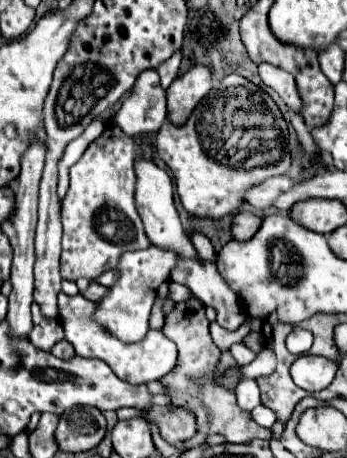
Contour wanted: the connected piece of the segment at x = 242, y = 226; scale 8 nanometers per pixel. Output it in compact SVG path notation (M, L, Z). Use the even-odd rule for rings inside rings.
M241 211L235 215L233 219L233 225L231 225L231 235L237 239L237 241L247 241L251 239L257 229L261 227L261 219L249 211Z

